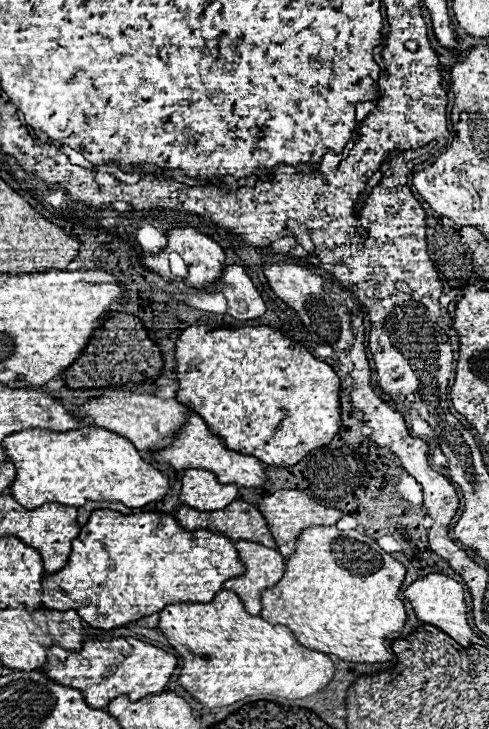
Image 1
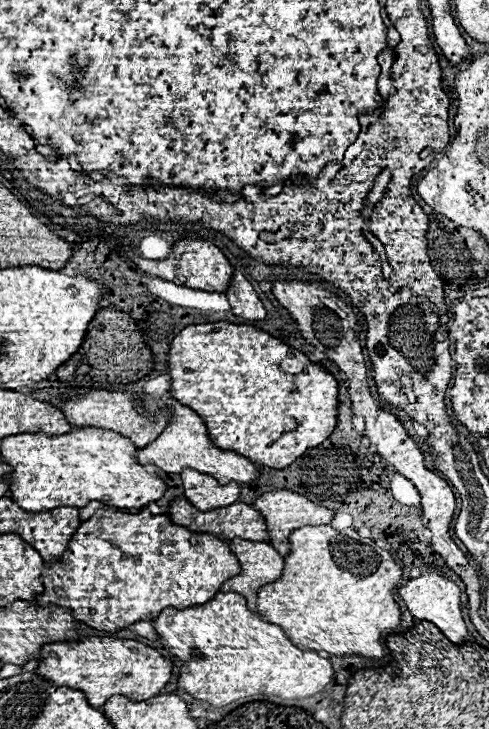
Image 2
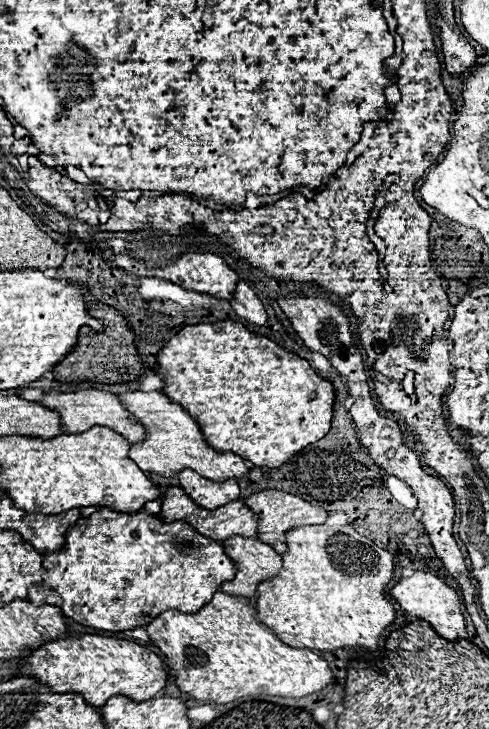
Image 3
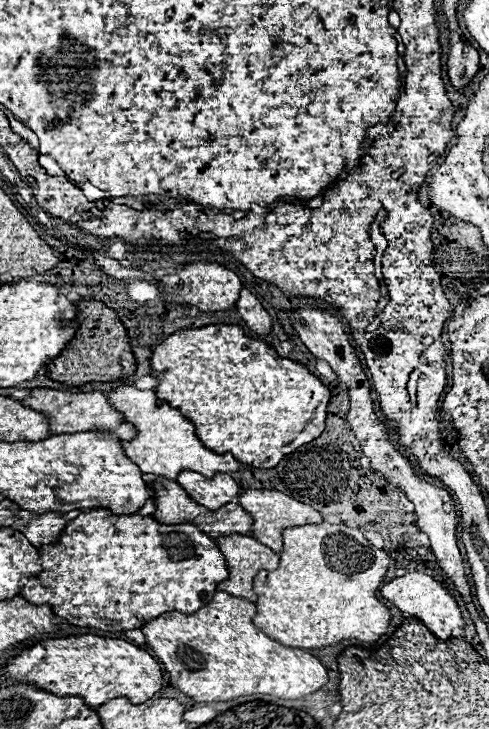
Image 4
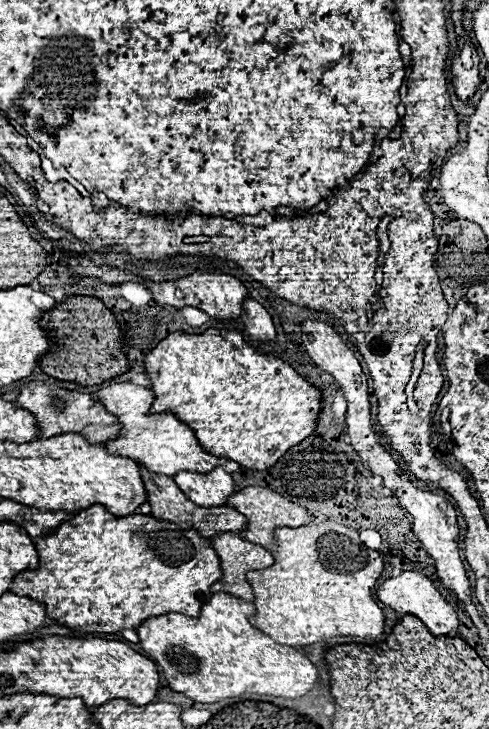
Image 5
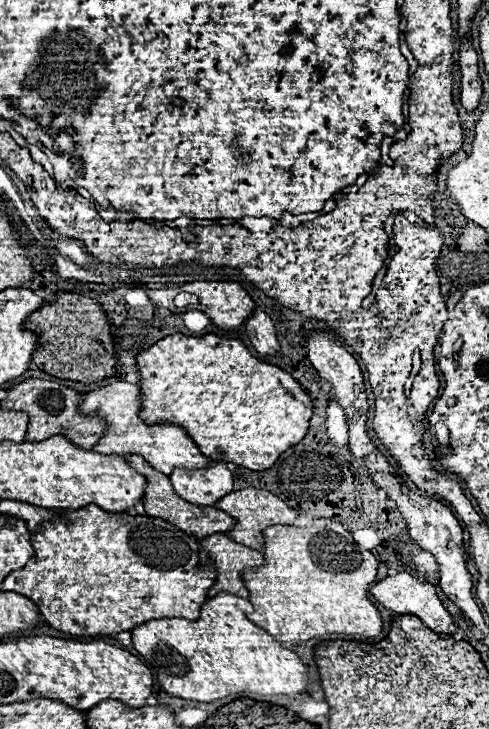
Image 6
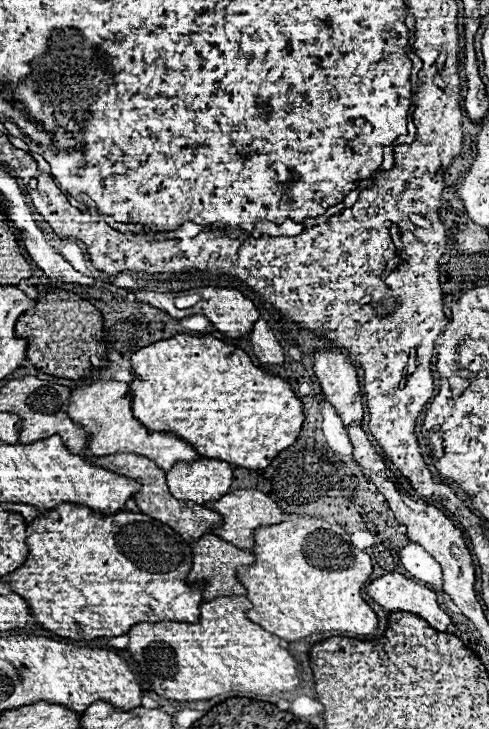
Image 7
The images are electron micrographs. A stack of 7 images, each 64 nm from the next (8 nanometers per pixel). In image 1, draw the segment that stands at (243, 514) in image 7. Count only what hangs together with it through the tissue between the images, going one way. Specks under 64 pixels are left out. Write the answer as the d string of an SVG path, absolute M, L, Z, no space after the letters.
M278 490L258 502L258 510L266 516L266 522L270 524L270 532L278 544L278 552L282 556L290 556L296 546L296 538L300 530L310 528L310 526L334 526L340 520L340 510L334 508L324 508L316 504L312 498L308 498L300 490Z

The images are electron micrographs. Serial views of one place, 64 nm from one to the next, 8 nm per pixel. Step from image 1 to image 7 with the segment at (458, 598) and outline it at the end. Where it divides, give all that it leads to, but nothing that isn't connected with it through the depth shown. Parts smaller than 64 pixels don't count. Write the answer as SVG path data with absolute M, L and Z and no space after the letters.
M388 572L366 584L366 594L388 612L412 612L426 620L434 630L444 632L450 624L448 614L438 606L436 594L400 572Z

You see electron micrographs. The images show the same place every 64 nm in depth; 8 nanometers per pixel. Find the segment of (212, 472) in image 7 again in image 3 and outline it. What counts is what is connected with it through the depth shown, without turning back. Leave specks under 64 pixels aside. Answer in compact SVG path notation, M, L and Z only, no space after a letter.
M180 472L178 474L180 486L184 488L184 492L202 508L206 510L216 510L228 502L238 500L240 496L240 488L236 484L236 480L228 478L224 482L214 482L214 480L206 480L204 476L198 476L196 472Z

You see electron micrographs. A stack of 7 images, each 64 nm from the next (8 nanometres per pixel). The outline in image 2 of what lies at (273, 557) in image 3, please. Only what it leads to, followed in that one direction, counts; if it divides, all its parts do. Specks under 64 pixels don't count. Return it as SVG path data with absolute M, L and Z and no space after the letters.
M232 538L228 542L232 554L240 560L242 572L222 584L222 592L242 594L250 610L256 610L256 594L262 584L270 584L282 576L284 558L266 542L250 542Z

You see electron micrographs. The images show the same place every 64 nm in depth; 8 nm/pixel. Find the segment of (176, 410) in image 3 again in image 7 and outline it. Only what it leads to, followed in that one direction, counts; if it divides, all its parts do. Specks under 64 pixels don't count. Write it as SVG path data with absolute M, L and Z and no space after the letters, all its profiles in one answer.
M84 380L78 388L72 388L68 402L68 416L74 424L88 432L88 452L92 456L106 454L140 454L154 460L162 470L170 470L176 462L194 462L200 458L196 450L174 434L150 434L134 416L132 402L126 396L128 384L116 380Z

